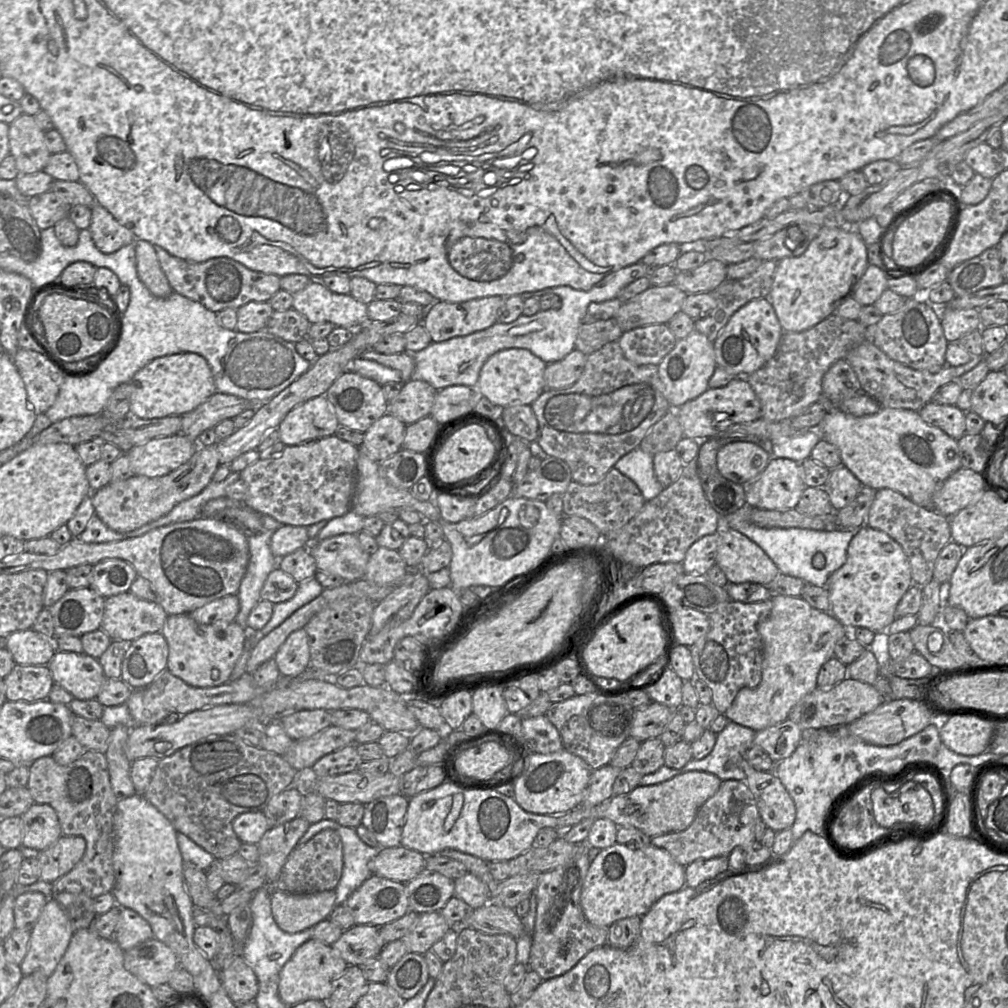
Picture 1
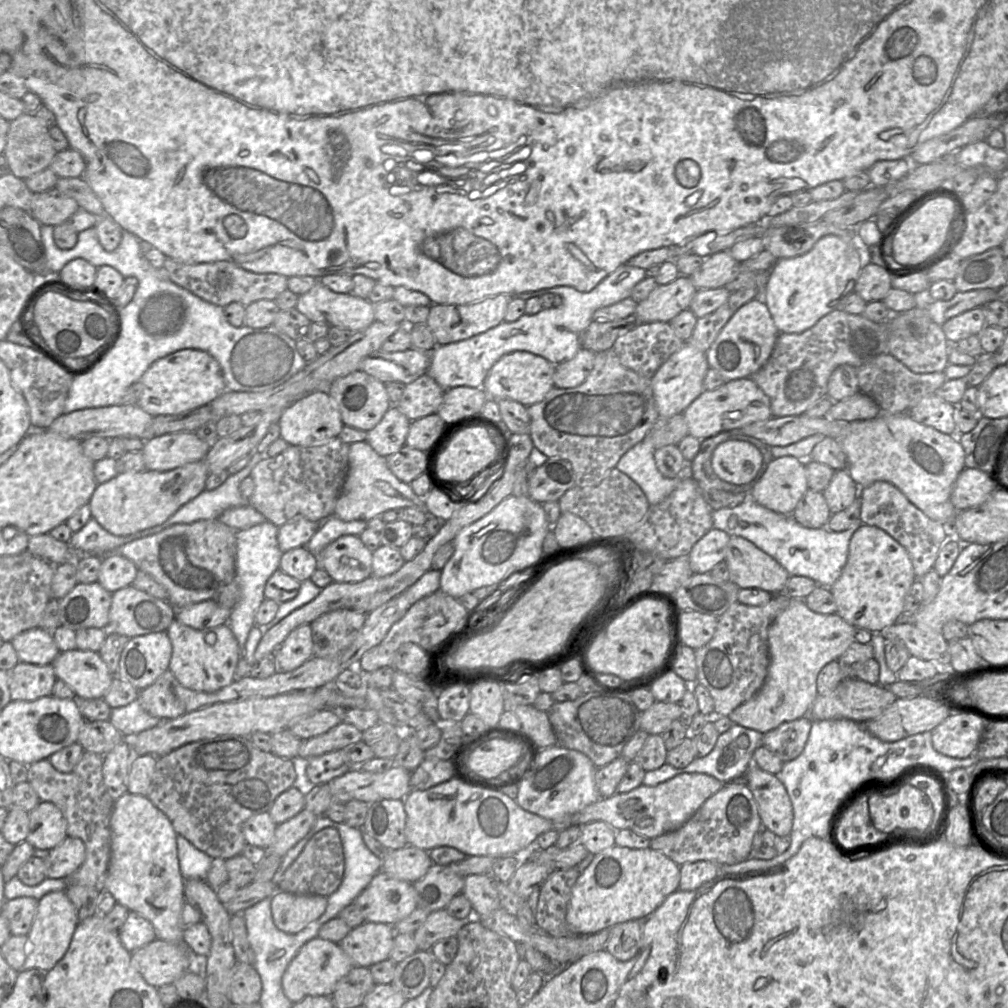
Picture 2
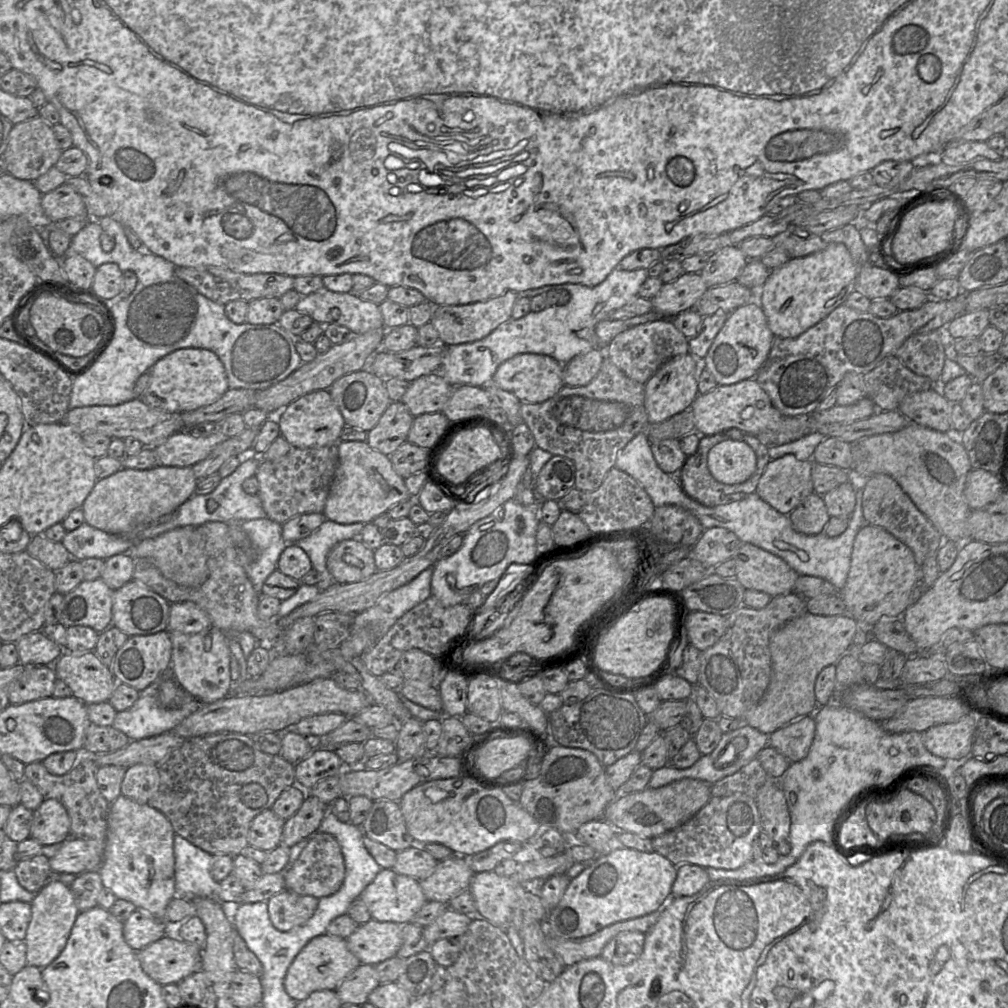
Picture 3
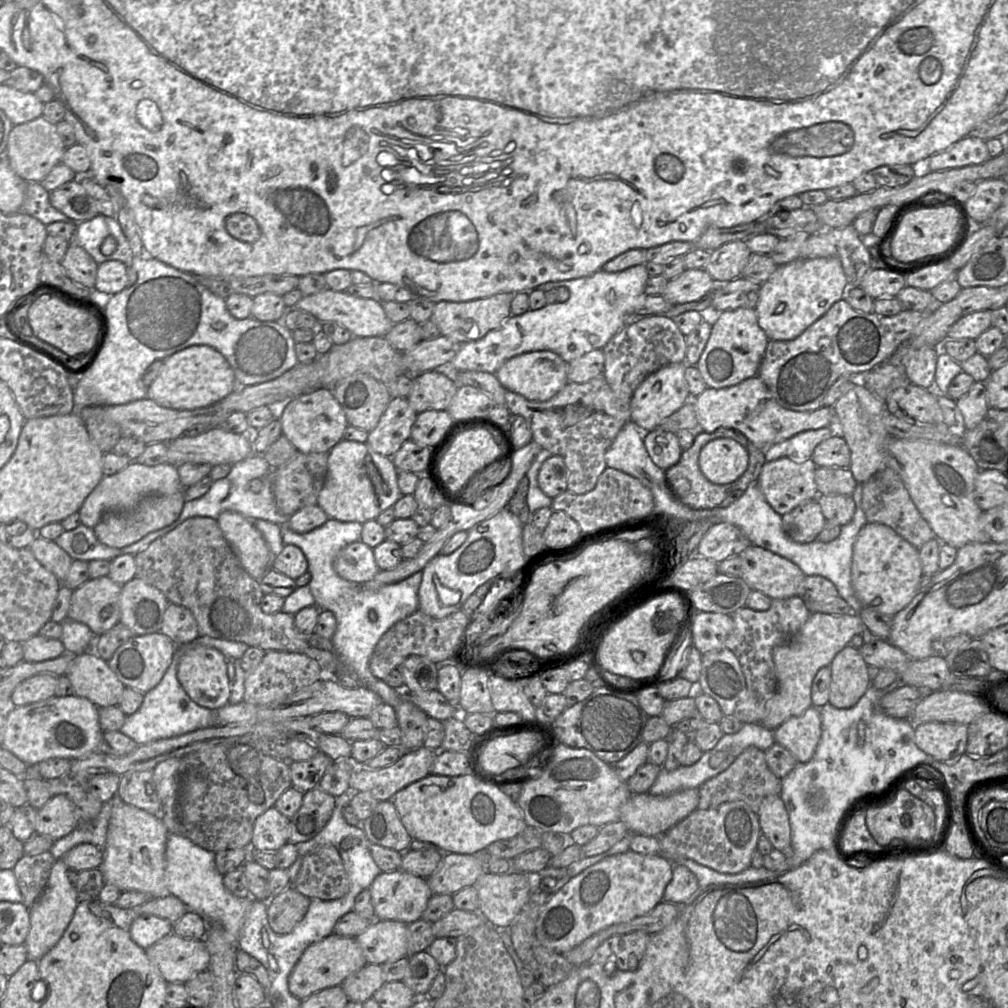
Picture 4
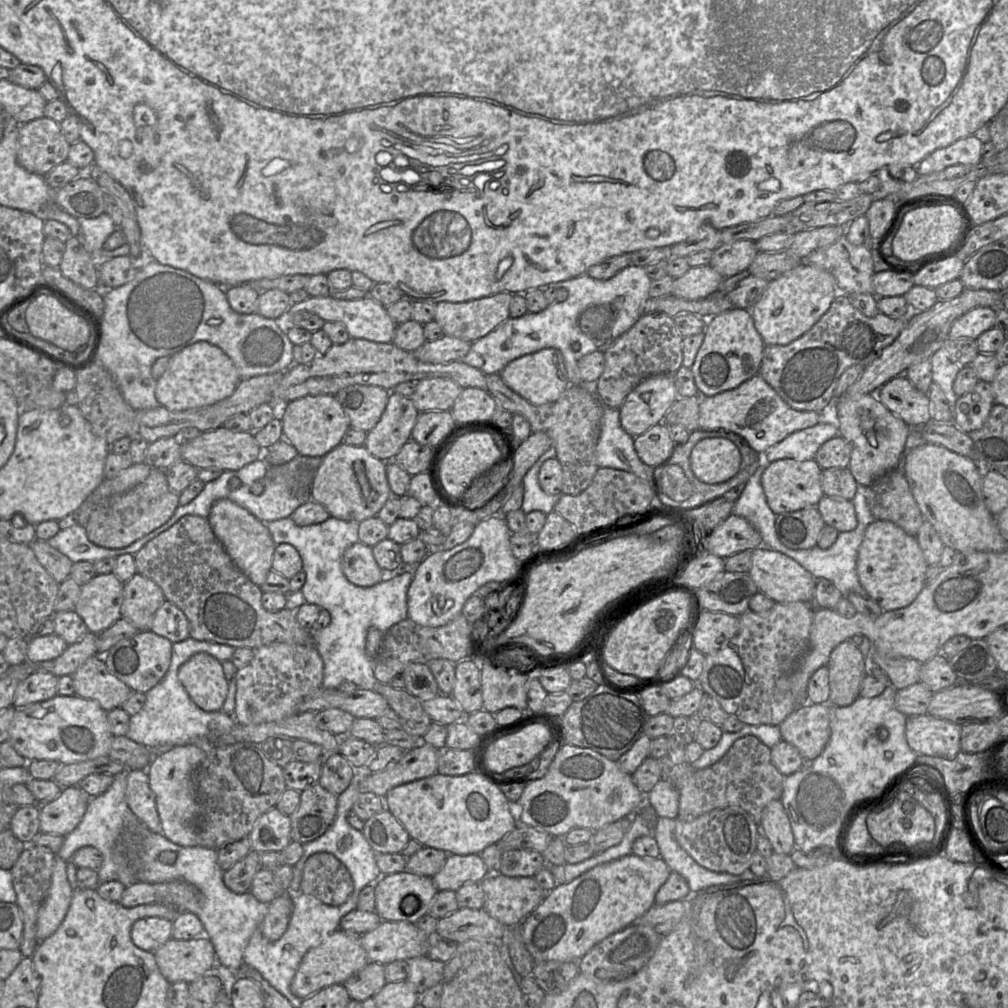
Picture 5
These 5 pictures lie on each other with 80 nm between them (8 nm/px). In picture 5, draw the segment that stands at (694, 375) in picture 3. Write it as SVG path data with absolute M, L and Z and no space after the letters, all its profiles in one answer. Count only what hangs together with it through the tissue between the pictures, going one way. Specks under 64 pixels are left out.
M672 374L645 379L627 395L619 408L622 428L632 437L643 434L663 421L677 398Z

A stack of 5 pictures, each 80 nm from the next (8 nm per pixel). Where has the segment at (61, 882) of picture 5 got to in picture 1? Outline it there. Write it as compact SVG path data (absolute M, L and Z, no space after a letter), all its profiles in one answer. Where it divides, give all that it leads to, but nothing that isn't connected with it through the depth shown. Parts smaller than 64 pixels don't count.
M48 897L32 931L27 953L19 965L22 975L40 971L47 978L54 972L64 955L73 929L53 897Z

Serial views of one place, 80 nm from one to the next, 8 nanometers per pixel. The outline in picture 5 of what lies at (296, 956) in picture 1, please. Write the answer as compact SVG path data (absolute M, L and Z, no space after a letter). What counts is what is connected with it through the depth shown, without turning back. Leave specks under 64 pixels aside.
M338 929L320 945L311 948L303 957L291 983L291 991L305 999L333 984L343 984L349 977L365 967L370 961L362 946L361 936Z

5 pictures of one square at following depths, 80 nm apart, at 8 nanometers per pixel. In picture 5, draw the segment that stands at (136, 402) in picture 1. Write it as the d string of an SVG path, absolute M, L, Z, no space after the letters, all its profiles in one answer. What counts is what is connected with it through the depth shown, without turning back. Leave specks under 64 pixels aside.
M206 341L191 344L171 356L166 371L157 379L155 395L170 411L185 411L214 405L230 397L242 378L230 357Z

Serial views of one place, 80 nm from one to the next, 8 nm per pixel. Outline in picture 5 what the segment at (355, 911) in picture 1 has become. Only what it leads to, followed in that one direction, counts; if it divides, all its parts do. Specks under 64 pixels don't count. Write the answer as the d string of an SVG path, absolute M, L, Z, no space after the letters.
M409 871L382 875L375 883L375 911L384 921L408 921L416 923L428 913L438 892L432 879Z

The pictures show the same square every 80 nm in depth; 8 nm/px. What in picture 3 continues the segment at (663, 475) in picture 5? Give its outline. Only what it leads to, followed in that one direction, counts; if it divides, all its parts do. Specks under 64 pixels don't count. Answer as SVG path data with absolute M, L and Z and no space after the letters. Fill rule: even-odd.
M731 428L729 430L711 436L701 436L697 451L691 456L688 456L683 468L681 470L679 469L679 484L682 490L690 498L707 507L726 505L729 503L733 503L735 501L739 501L743 499L746 495L755 493L759 479L761 478L765 470L765 467L771 460L768 451L769 451L769 447L765 445L763 442L761 442L757 438L757 436L749 435L737 428ZM727 439L733 439L736 441L745 441L754 450L756 454L757 457L756 470L749 479L747 479L742 483L727 485L718 482L711 475L708 469L707 458L710 449L716 444L718 444L719 442L722 442Z

